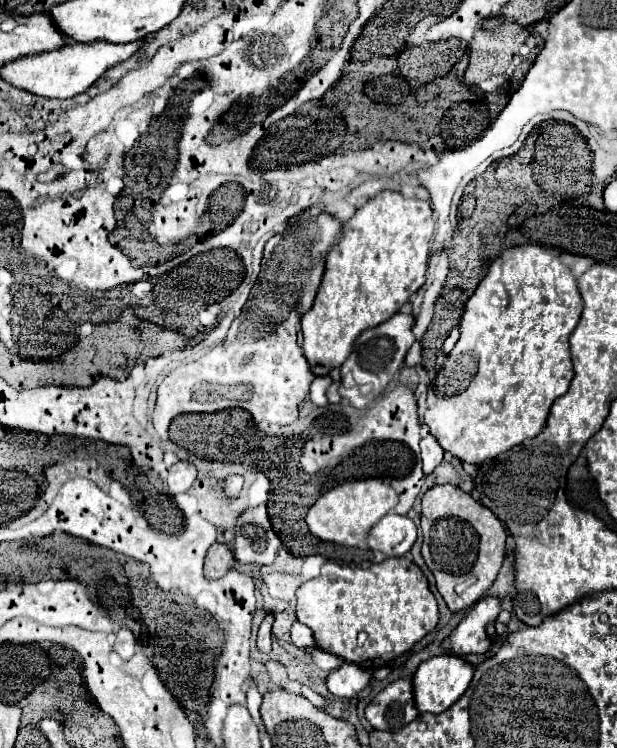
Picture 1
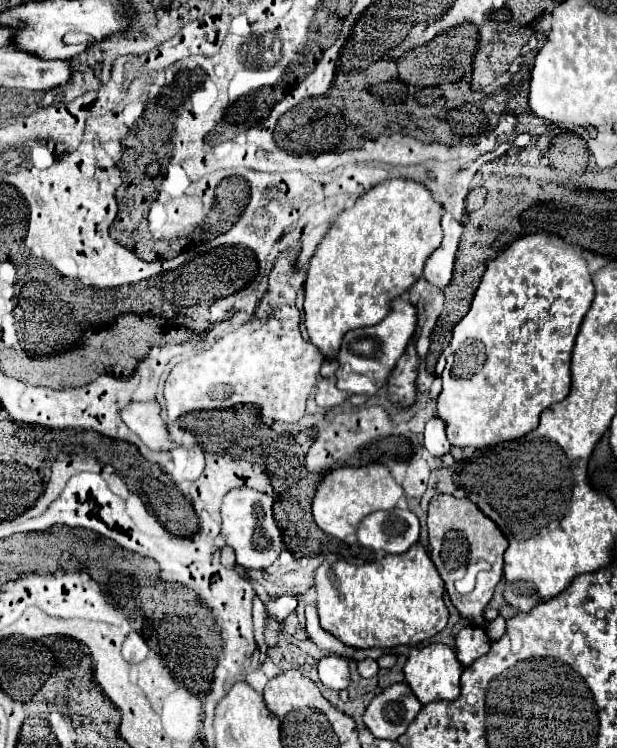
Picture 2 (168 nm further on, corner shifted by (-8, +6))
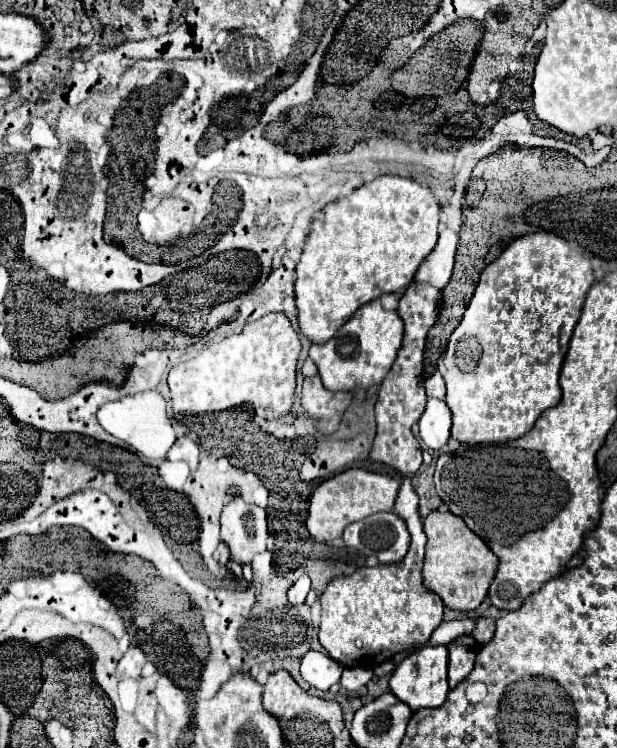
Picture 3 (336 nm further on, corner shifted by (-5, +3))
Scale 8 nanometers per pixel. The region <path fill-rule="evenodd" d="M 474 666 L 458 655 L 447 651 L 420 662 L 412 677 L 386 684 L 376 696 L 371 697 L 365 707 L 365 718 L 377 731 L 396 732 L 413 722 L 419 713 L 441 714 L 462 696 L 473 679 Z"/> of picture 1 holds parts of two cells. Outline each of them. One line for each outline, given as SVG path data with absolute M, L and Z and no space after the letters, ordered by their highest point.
M447 651L420 662L412 676L412 696L419 713L441 714L462 696L473 679L474 666Z
M412 677L395 680L386 684L376 696L371 697L365 707L365 718L369 724L377 731L396 732L413 722L419 716L419 711L415 709L412 696Z

